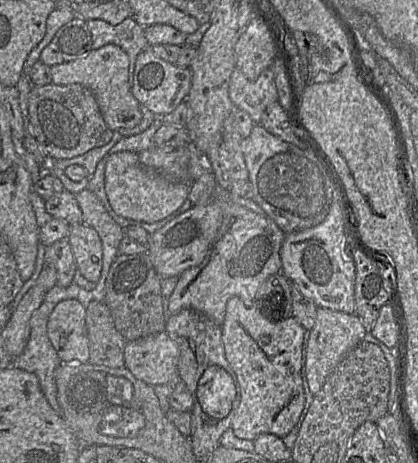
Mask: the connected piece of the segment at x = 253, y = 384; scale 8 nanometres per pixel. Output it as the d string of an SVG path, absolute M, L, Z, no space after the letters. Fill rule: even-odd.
M239 297L229 298L221 326L225 357L237 376L241 394L240 404L233 415L230 428L238 438L251 441L263 433L284 438L297 426L300 426L306 399L302 364L309 331L293 316L283 317L281 313L275 317L268 317L260 309L261 301L262 298L258 298L253 305L247 306Z

